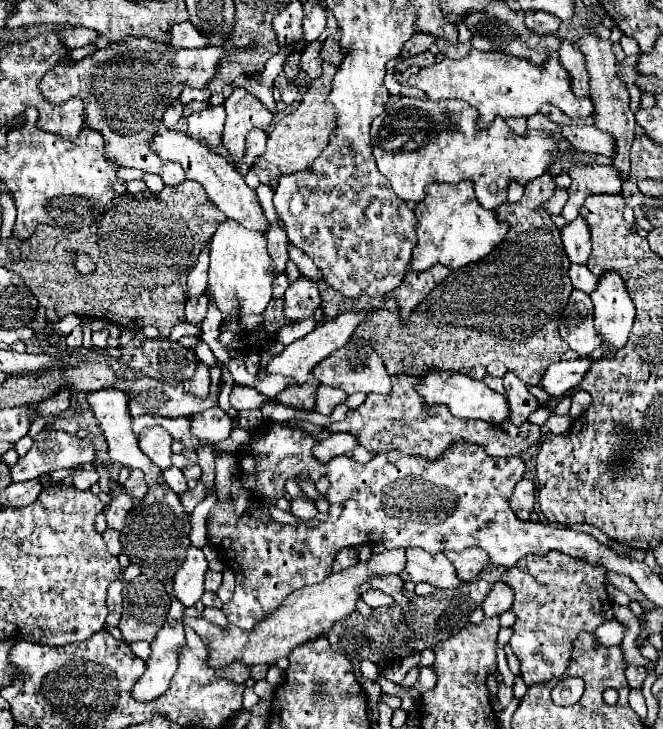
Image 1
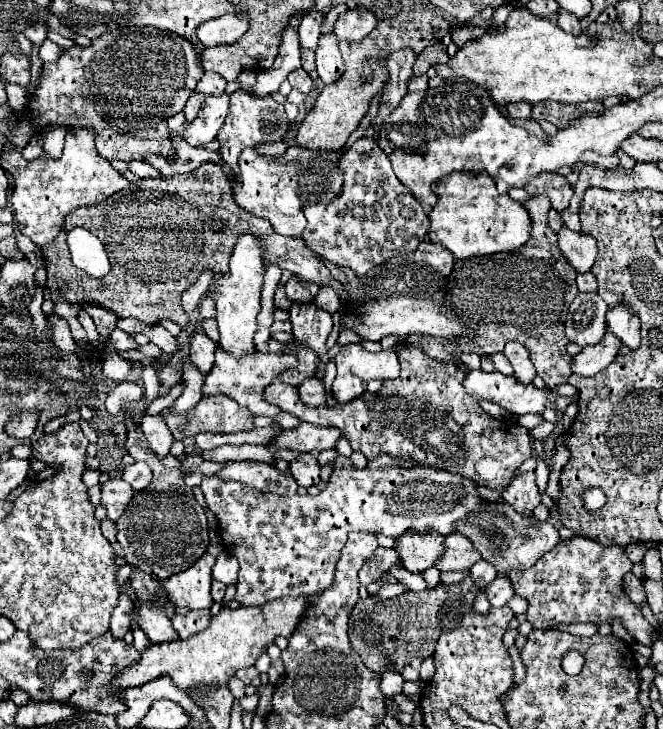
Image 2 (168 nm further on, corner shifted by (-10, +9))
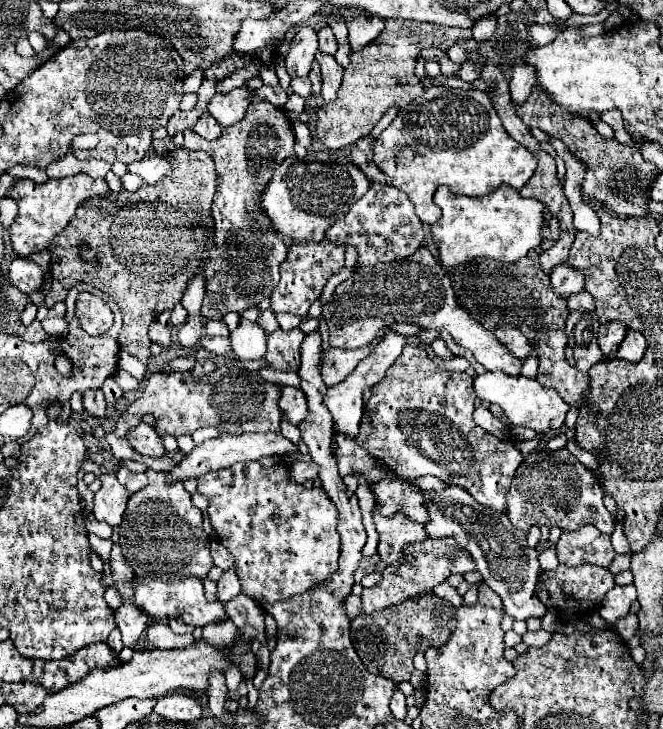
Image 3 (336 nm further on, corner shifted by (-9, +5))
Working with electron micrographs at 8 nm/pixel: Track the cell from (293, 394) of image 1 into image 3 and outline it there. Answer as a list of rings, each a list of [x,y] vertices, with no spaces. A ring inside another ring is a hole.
[[[299,327],[283,331],[277,329],[275,333],[267,335],[267,353],[265,359],[271,367],[289,371],[299,367],[299,355],[301,355],[301,343],[305,337],[299,337]]]

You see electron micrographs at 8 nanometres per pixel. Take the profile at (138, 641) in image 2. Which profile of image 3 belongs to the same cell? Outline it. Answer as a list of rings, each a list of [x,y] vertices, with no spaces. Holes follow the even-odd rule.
[[[125,601],[115,611],[115,621],[117,621],[117,629],[121,631],[123,645],[131,647],[131,645],[135,645],[139,641],[139,637],[147,629],[149,615],[145,615],[145,611],[141,611],[139,607],[135,607],[131,601]]]

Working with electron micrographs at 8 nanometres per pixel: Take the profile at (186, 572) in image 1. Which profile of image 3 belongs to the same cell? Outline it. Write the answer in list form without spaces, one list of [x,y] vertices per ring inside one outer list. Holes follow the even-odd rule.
[[[133,577],[129,585],[133,587],[133,603],[151,617],[159,617],[159,619],[177,617],[193,627],[205,627],[207,623],[221,623],[229,619],[223,603],[209,603],[205,599],[203,583],[195,577],[177,579],[177,581],[161,581],[161,579],[145,579],[145,577],[141,581],[141,577]]]

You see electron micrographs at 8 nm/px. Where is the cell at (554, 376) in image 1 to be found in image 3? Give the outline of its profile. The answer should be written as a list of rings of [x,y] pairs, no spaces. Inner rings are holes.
[[[609,321],[599,327],[599,347],[605,353],[605,357],[611,357],[611,353],[615,353],[619,349],[627,331],[629,331],[629,327],[619,321]]]

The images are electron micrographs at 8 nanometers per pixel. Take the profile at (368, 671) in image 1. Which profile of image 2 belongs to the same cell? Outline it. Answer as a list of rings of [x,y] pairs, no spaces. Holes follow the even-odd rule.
[[[382,671],[382,675],[380,675],[380,689],[388,697],[400,693],[402,691],[402,683],[404,683],[404,679],[396,671]]]

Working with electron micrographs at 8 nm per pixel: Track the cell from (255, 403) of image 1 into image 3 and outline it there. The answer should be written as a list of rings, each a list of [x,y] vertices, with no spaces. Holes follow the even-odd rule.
[[[405,345],[401,359],[393,367],[389,367],[389,375],[381,379],[381,383],[371,387],[371,399],[365,407],[361,431],[355,441],[377,461],[387,465],[395,475],[403,479],[415,479],[423,475],[433,475],[441,479],[445,485],[459,485],[465,489],[477,503],[491,507],[495,511],[505,511],[505,495],[509,491],[511,479],[517,467],[523,461],[521,451],[511,443],[499,441],[495,435],[487,433],[473,421],[475,407],[475,391],[473,379],[467,373],[453,373],[445,367],[437,365],[425,349]]]

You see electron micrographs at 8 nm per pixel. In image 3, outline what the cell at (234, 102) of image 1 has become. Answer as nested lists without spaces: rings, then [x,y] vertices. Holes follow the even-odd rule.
[[[255,99],[245,117],[239,123],[225,127],[221,137],[215,141],[207,141],[189,129],[183,134],[185,148],[205,151],[217,167],[217,191],[211,203],[211,217],[215,235],[213,241],[217,241],[217,249],[223,259],[227,255],[227,243],[237,243],[237,257],[231,261],[231,269],[217,271],[217,275],[207,283],[201,309],[205,319],[223,319],[231,311],[241,313],[259,305],[279,283],[279,265],[287,257],[287,243],[273,223],[265,219],[265,211],[261,211],[261,191],[269,185],[275,167],[285,159],[295,157],[295,133],[285,111],[277,109],[269,101]],[[223,191],[231,191],[235,197],[219,195]]]

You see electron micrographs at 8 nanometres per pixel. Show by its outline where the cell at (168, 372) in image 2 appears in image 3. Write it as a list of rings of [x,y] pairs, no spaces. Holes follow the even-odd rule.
[[[221,365],[213,373],[195,379],[191,371],[185,373],[153,373],[139,399],[135,399],[125,413],[117,419],[117,427],[112,433],[105,433],[101,426],[93,428],[95,437],[105,438],[111,447],[114,457],[118,460],[139,461],[157,472],[169,472],[177,463],[166,455],[159,458],[143,457],[134,451],[125,433],[129,427],[135,427],[141,423],[141,417],[151,413],[157,419],[157,433],[159,435],[191,435],[199,427],[215,427],[219,433],[231,433],[231,435],[241,435],[241,433],[267,433],[267,431],[277,431],[281,423],[281,411],[277,407],[279,401],[279,385],[265,381],[259,371],[247,371],[239,369],[235,365]]]

